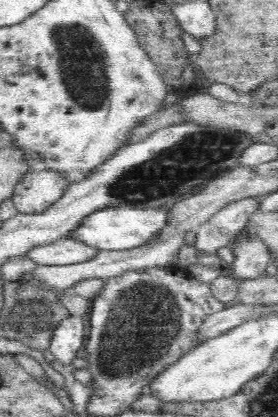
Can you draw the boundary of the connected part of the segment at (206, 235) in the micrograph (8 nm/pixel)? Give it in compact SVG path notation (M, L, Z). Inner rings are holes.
M245 198L227 204L197 230L194 246L201 252L217 254L220 248L231 246L244 233L246 224L259 211L259 198Z

